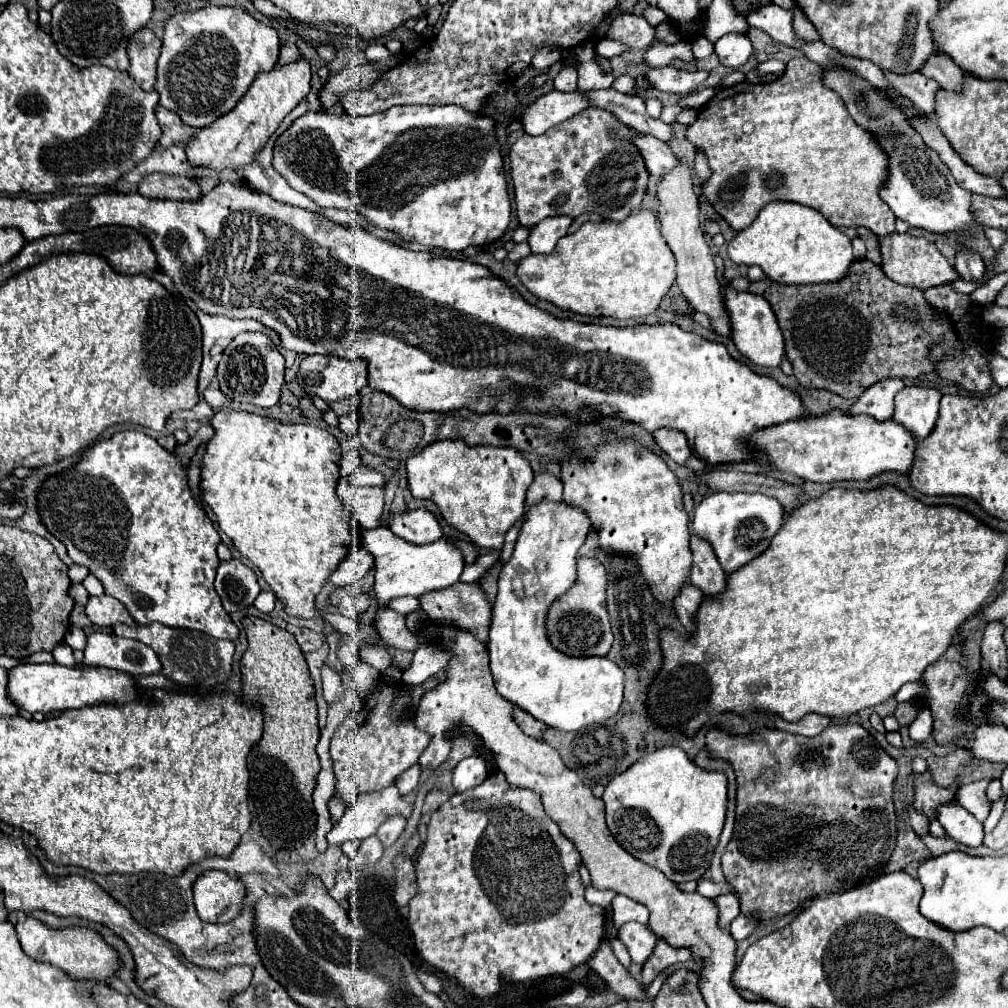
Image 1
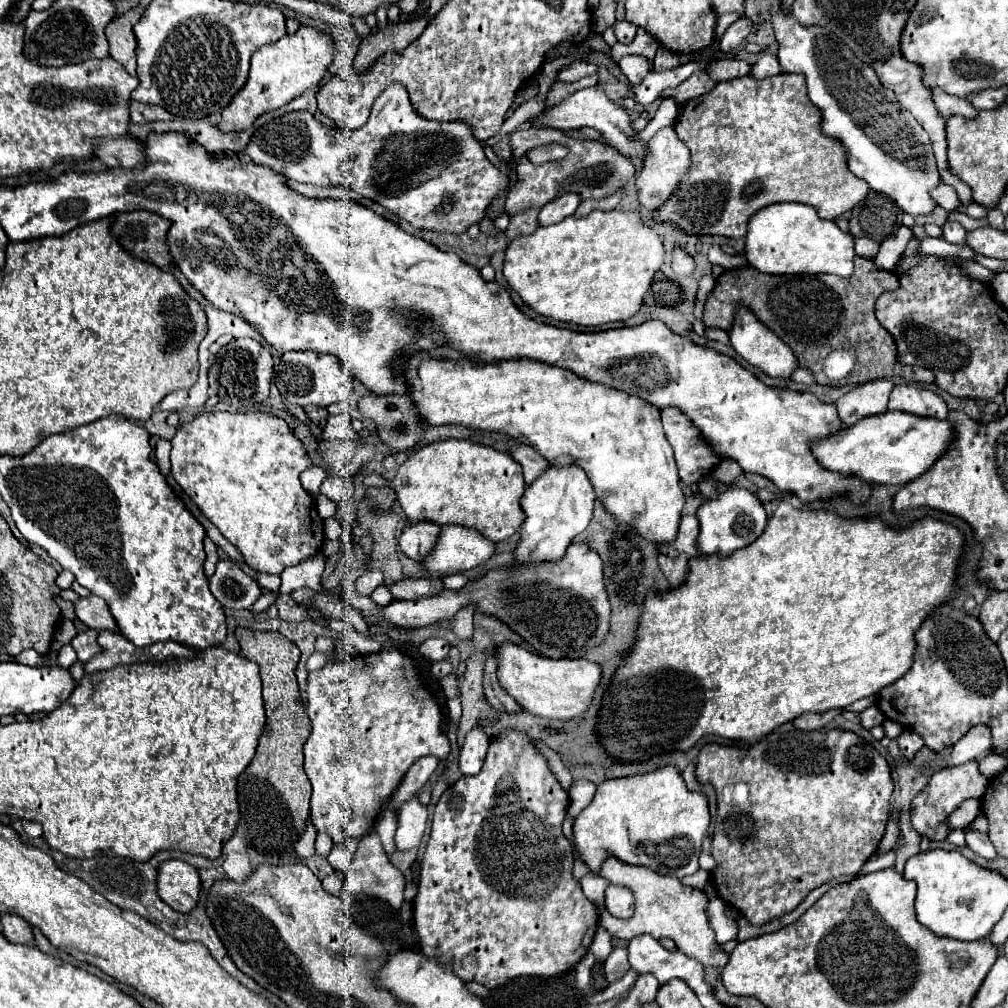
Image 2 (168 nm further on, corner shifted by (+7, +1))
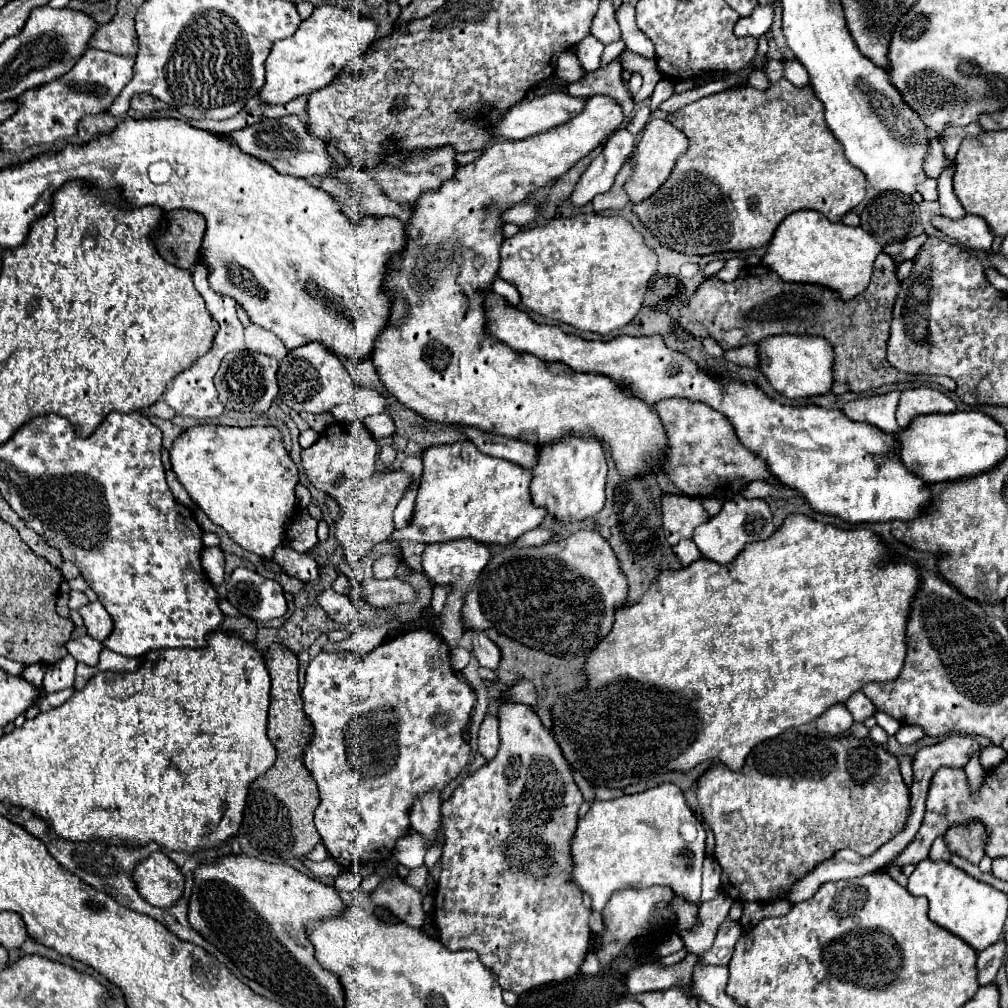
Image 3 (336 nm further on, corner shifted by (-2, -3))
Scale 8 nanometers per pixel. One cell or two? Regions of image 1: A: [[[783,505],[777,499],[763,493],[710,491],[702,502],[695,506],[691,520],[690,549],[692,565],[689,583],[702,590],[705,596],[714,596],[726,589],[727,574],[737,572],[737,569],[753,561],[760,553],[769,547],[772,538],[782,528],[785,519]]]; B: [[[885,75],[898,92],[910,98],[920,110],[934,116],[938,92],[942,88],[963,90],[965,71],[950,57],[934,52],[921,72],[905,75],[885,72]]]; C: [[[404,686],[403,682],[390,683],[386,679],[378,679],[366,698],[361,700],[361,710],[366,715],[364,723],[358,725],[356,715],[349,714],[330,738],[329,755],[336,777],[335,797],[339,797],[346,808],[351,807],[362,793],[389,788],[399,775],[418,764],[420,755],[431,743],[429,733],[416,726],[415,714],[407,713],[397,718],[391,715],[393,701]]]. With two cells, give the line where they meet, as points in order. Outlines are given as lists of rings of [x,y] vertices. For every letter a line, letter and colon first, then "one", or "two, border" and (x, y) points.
A: two, border (692, 533), (699, 534), (709, 542), (719, 565), (726, 574)
B: two, border (921, 71), (924, 75), (933, 78), (942, 87)
C: one

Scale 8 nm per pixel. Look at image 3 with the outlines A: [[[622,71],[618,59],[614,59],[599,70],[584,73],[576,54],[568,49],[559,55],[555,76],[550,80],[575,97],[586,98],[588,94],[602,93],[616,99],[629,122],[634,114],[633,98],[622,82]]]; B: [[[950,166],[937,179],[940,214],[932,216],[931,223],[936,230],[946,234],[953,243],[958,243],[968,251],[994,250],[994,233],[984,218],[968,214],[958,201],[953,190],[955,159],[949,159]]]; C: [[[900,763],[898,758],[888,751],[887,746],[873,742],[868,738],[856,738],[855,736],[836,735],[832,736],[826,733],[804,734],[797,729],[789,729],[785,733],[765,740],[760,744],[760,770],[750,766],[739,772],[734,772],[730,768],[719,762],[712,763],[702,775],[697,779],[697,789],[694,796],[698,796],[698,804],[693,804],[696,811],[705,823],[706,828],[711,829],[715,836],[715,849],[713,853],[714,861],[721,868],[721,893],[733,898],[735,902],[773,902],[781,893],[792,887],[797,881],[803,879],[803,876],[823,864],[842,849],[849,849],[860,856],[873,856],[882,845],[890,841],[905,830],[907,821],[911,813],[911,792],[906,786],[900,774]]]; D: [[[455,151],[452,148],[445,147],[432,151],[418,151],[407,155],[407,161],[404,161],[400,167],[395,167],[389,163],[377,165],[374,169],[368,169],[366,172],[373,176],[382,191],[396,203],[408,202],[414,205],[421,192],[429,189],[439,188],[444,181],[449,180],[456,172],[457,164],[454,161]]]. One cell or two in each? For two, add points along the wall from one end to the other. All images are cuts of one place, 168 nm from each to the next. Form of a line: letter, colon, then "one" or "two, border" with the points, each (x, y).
A: two, border (584, 73), (573, 81), (555, 75)
B: two, border (941, 214), (949, 218), (960, 218), (966, 214)
C: one
D: one

